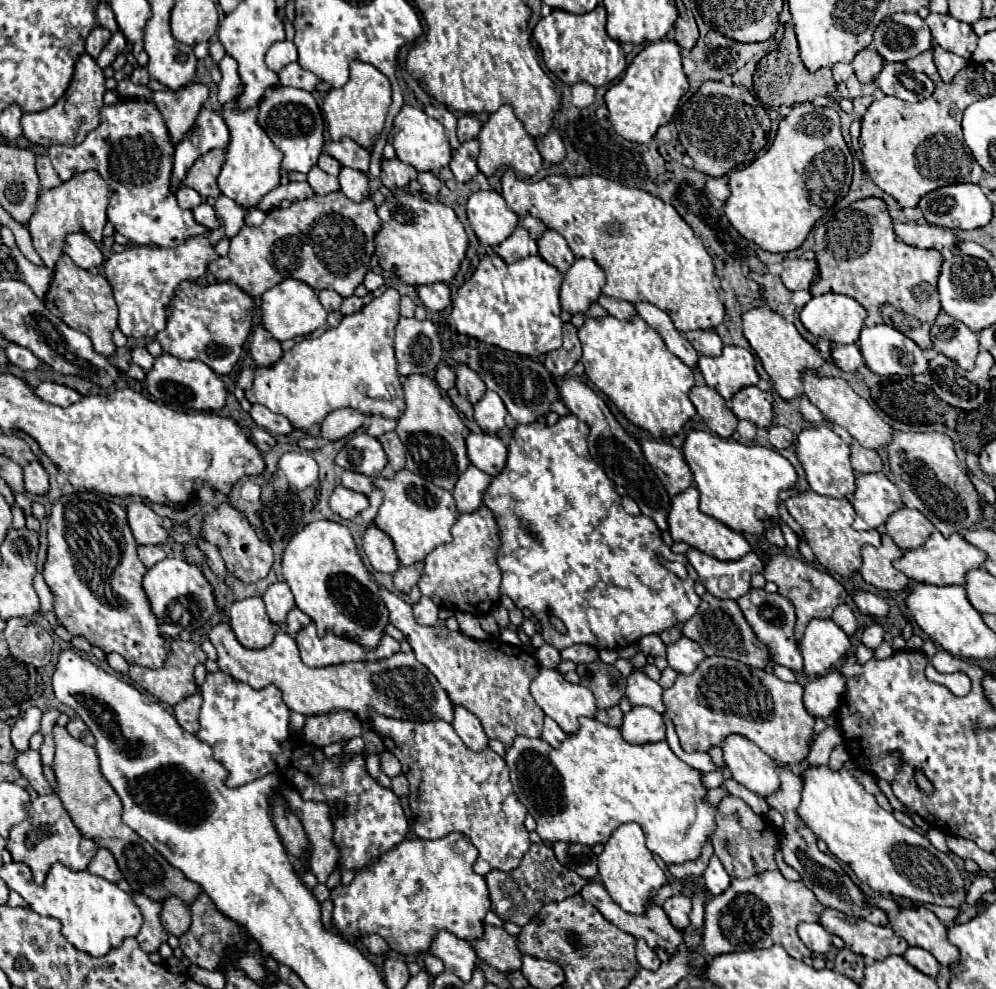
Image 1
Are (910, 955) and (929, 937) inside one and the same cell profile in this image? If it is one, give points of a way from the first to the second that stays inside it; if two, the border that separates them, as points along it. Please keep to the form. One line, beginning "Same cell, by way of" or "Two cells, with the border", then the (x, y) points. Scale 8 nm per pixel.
Two cells, with the border (911, 946), (921, 947), (922, 949), (929, 951), (938, 960), (938, 963), (940, 963), (941, 966)

